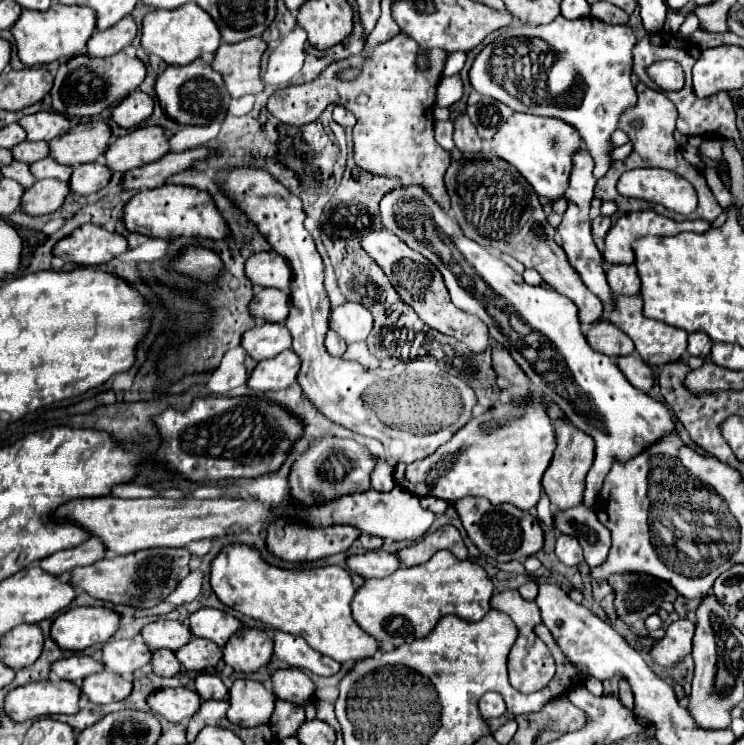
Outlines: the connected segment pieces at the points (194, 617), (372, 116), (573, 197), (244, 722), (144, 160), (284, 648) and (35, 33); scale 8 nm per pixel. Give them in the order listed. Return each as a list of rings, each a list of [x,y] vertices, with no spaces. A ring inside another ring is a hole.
[[[207,607],[189,615],[189,629],[195,637],[205,637],[225,647],[229,637],[241,629],[241,621],[221,609]]]
[[[399,33],[395,39],[377,45],[371,53],[363,51],[359,57],[353,55],[331,63],[311,83],[289,85],[275,91],[269,97],[267,109],[285,125],[301,127],[313,123],[329,107],[329,103],[343,105],[357,117],[357,125],[353,129],[355,163],[373,175],[397,179],[401,187],[411,187],[411,183],[423,187],[443,211],[449,211],[451,201],[443,177],[451,165],[451,155],[439,147],[433,137],[435,95],[448,53],[438,48],[431,50],[429,71],[419,71],[415,67],[415,55],[417,43],[409,35]],[[345,67],[361,67],[361,75],[353,83],[341,83],[337,73]]]
[[[579,151],[573,159],[573,171],[571,171],[571,183],[569,183],[569,189],[565,193],[565,197],[569,199],[569,207],[567,211],[563,213],[563,221],[559,225],[559,235],[563,239],[563,249],[567,253],[567,259],[569,263],[573,265],[573,269],[581,275],[583,283],[607,305],[611,303],[611,289],[607,287],[607,281],[605,281],[605,271],[601,267],[601,253],[593,241],[593,233],[591,233],[591,217],[589,217],[589,207],[591,207],[591,199],[593,199],[593,189],[595,189],[595,183],[597,179],[593,177],[593,163],[591,163],[591,157],[583,151]]]
[[[237,679],[229,689],[229,711],[227,717],[241,727],[257,727],[269,723],[277,697],[261,681]]]
[[[159,125],[137,127],[123,137],[117,137],[105,153],[105,165],[113,171],[127,173],[135,167],[159,161],[169,153],[169,139]]]
[[[275,631],[273,641],[275,641],[275,657],[289,663],[291,667],[307,669],[307,671],[321,675],[321,677],[337,675],[341,669],[341,665],[335,659],[317,653],[301,637]]]
[[[53,3],[49,11],[31,11],[25,9],[21,17],[15,21],[11,27],[11,33],[17,43],[17,53],[19,59],[27,67],[35,65],[45,65],[63,57],[75,57],[87,51],[87,41],[97,29],[97,15],[91,7],[71,7],[71,5],[61,5]]]

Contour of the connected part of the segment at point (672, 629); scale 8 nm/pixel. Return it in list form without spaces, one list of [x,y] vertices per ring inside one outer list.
[[[687,619],[675,621],[675,623],[667,627],[665,637],[659,639],[653,645],[651,655],[661,665],[675,663],[679,657],[691,653],[691,637],[693,637],[693,631],[695,631],[695,623],[691,623]]]

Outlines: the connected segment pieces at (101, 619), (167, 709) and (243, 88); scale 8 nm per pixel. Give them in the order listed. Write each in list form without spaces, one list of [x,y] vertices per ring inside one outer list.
[[[75,607],[53,621],[51,637],[55,637],[55,643],[63,649],[83,651],[109,641],[119,625],[119,613],[109,607]]]
[[[175,687],[175,689],[159,689],[149,695],[147,703],[151,709],[163,717],[167,717],[171,723],[179,723],[181,719],[193,717],[201,705],[201,697],[187,687]]]
[[[251,37],[241,43],[221,43],[211,63],[225,79],[227,91],[237,99],[247,93],[261,93],[265,89],[261,79],[261,57],[267,43],[261,37]]]

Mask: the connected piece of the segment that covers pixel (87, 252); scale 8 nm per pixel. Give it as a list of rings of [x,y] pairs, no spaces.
[[[83,225],[83,227],[77,227],[71,233],[71,237],[67,235],[65,239],[61,239],[55,245],[53,255],[61,257],[65,261],[95,267],[95,265],[109,263],[111,259],[119,257],[127,249],[129,249],[129,245],[123,235],[119,235],[115,231],[111,233],[105,227]]]

